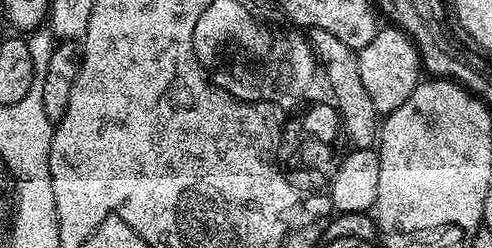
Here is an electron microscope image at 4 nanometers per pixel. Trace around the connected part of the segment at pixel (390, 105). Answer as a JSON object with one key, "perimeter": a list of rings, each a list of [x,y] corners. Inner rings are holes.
{"perimeter":[[[396,27],[378,28],[375,39],[357,53],[357,62],[359,79],[363,79],[363,88],[371,103],[375,103],[378,115],[388,115],[395,111],[395,107],[403,107],[403,103],[407,103],[407,95],[415,91],[423,77],[421,56],[417,54],[413,40]]]}

